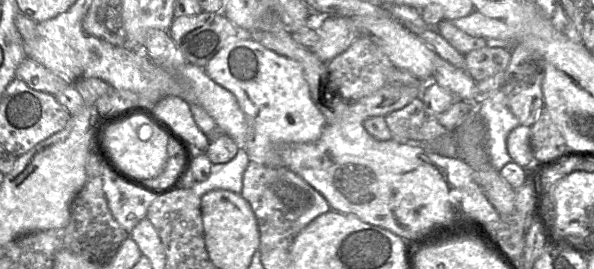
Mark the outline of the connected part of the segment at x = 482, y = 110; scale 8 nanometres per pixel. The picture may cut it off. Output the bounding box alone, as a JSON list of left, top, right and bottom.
[476,90,519,171]

